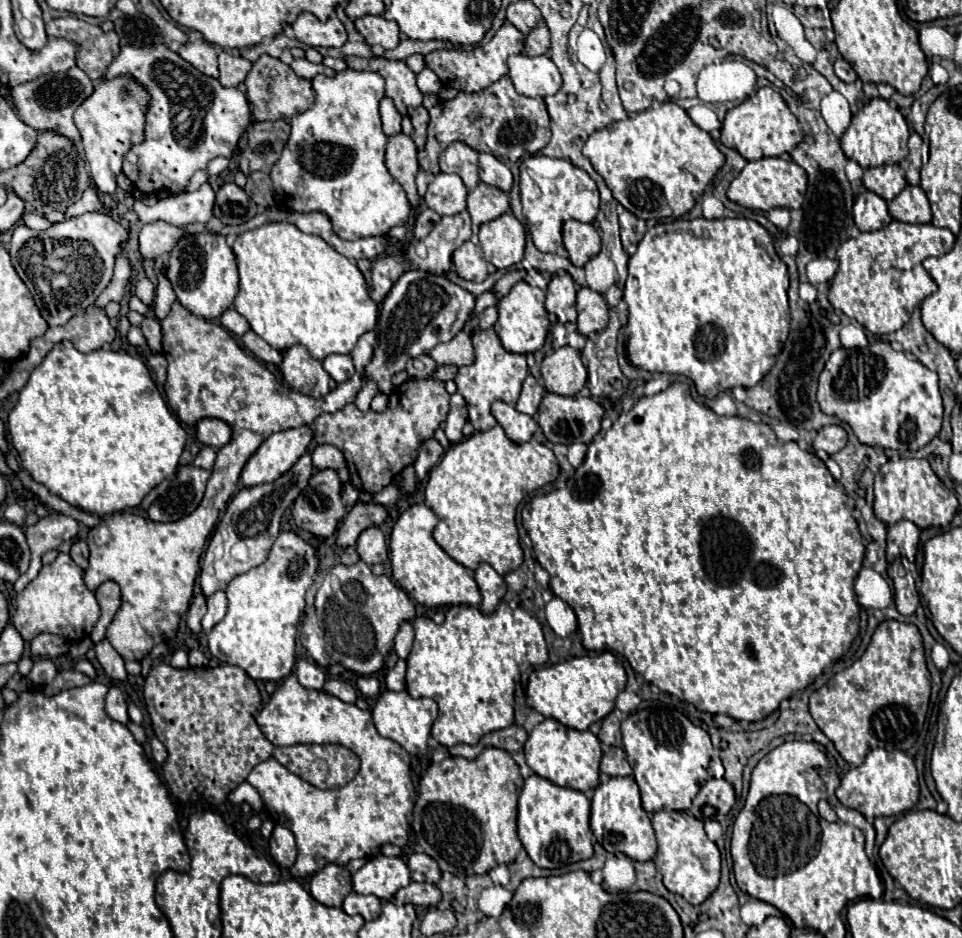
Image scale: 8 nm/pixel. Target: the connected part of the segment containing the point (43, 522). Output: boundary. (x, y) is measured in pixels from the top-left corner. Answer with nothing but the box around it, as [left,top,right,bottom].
[14,513,78,591]

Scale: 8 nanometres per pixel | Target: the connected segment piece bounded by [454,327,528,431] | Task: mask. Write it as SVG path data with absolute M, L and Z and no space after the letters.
M494 327L474 333L472 335L472 345L474 345L474 351L476 351L476 359L474 359L472 365L460 367L454 381L458 385L458 393L466 401L468 421L474 425L476 431L488 431L490 427L496 425L496 419L490 415L492 401L500 399L500 401L506 401L506 403L514 405L518 395L520 395L522 381L528 377L528 365L526 365L526 355L508 353L502 347Z

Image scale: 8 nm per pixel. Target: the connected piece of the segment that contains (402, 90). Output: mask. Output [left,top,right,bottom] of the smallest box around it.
[368,57,424,117]

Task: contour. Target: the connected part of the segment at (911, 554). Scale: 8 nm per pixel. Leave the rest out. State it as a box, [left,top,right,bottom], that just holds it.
[886,521,920,563]

